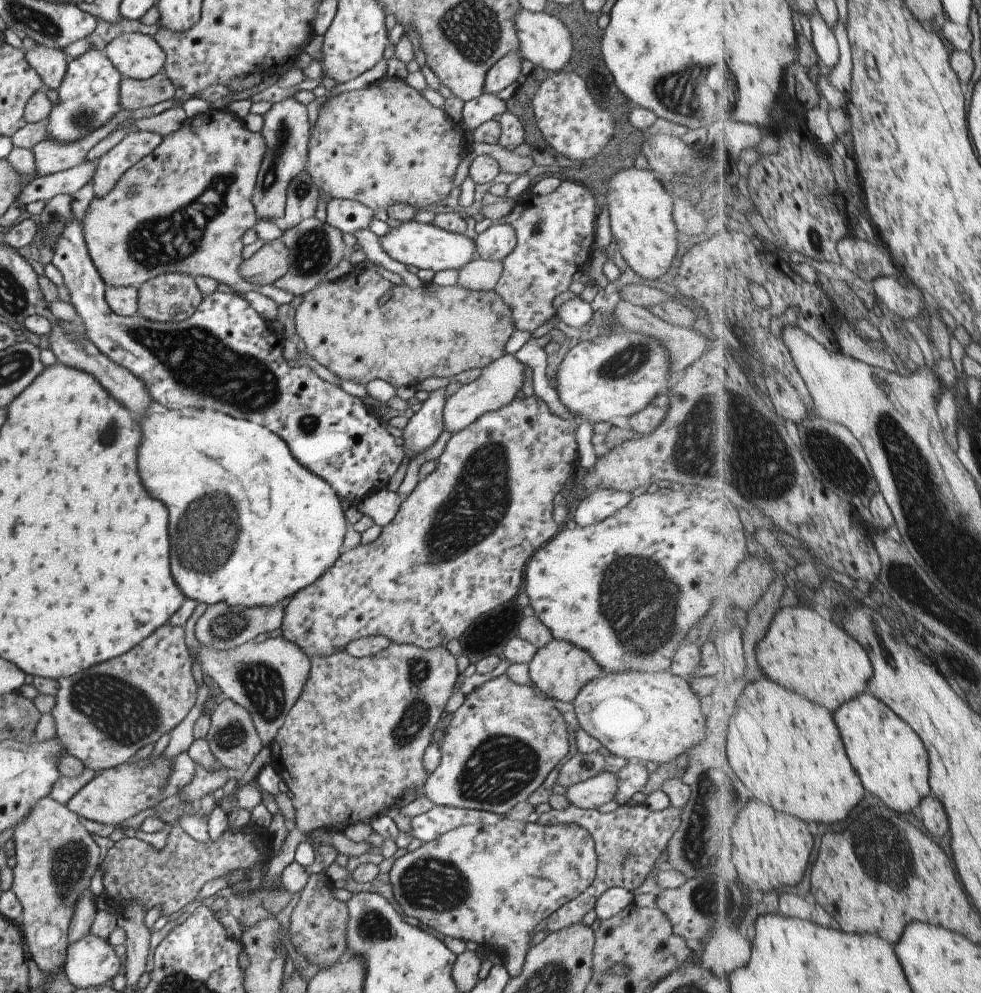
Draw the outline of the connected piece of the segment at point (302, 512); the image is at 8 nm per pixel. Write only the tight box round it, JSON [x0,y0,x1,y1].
[138,402,347,607]

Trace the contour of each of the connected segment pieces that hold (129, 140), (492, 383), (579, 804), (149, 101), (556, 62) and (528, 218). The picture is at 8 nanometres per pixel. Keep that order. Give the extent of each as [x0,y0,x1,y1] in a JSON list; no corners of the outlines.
[[92,130,163,198],[443,354,526,435],[564,771,618,810],[120,70,175,110],[514,7,573,72],[495,176,598,332]]

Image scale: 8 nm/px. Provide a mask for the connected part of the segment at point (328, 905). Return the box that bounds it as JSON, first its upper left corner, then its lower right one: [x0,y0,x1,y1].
[290,872,349,968]

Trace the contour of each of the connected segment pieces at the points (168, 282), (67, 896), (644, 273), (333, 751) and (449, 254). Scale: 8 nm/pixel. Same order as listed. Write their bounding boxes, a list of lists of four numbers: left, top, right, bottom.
[[138,273,203,324],[11,796,100,976],[606,168,680,280],[262,643,459,886],[379,221,479,273]]

